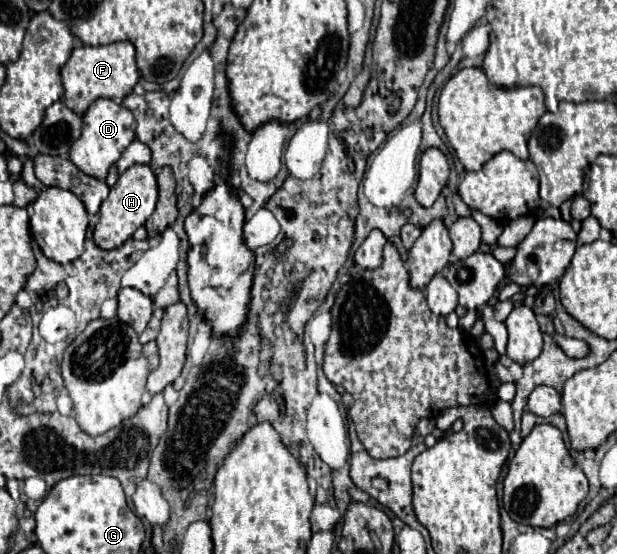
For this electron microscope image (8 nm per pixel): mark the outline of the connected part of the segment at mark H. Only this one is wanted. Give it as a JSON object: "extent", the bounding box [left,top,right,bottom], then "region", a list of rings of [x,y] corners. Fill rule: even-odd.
{"extent":[94,164,158,250],"region":[[[136,164],[132,168],[128,168],[118,182],[110,188],[108,198],[102,202],[100,210],[98,210],[98,224],[94,226],[94,242],[98,248],[102,250],[112,250],[122,246],[154,212],[156,206],[156,198],[158,198],[158,184],[156,184],[156,176],[150,170],[150,166],[146,164]]]}

